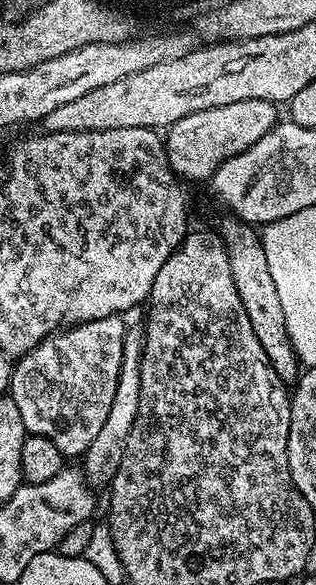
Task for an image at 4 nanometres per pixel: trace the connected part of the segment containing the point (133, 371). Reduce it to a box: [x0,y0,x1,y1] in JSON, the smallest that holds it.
[84,330,146,489]

